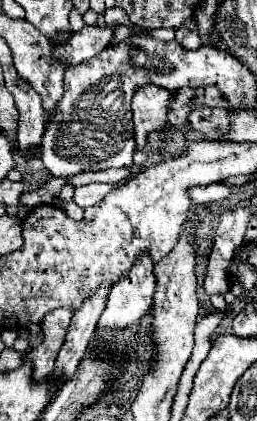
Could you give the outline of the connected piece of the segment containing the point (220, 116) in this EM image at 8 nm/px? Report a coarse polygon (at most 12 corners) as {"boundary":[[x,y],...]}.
{"boundary":[[194,107],[192,129],[210,139],[226,135],[230,125],[224,109]]}

